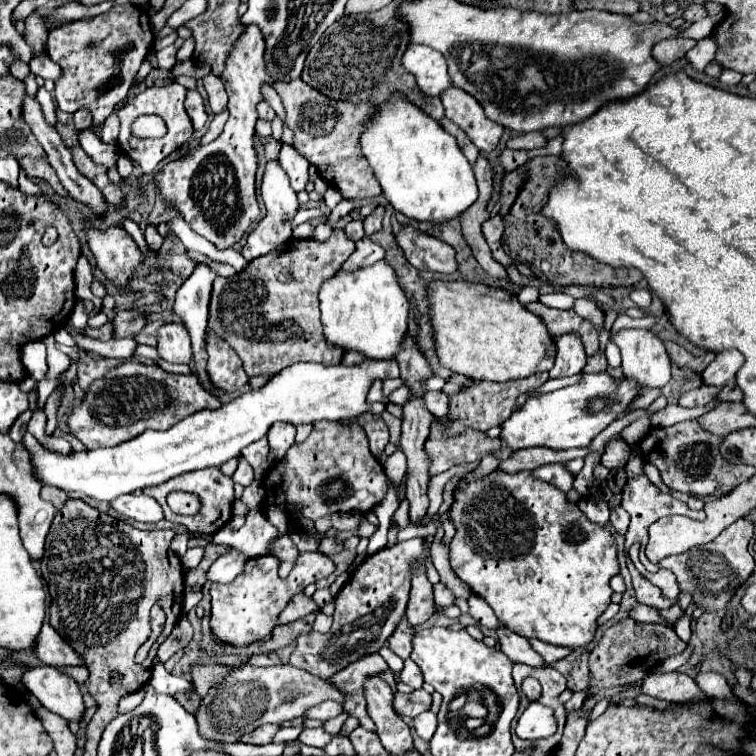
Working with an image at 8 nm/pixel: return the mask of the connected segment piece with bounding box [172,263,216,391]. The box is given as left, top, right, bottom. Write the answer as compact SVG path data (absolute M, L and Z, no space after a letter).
M208 263L196 265L194 273L182 283L176 293L176 301L172 311L182 319L184 327L192 337L192 351L196 363L196 375L210 391L212 385L206 381L206 351L204 351L204 331L208 321L208 303L212 293L212 283L216 279L216 271L210 269Z

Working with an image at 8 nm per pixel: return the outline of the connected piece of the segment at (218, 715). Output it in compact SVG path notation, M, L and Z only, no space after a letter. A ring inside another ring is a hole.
M250 663L238 667L230 677L226 677L224 685L218 689L210 689L206 699L202 699L202 707L196 713L202 735L214 737L216 741L238 741L242 733L248 733L264 723L286 723L298 719L310 709L326 699L334 699L344 703L348 693L340 691L334 683L326 679L318 679L302 669L292 665L276 665L276 667L254 667Z

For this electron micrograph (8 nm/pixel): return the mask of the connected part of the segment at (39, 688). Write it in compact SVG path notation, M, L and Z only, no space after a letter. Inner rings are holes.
M38 665L24 671L22 683L48 711L64 717L66 721L80 721L84 701L78 683L72 677L54 667Z

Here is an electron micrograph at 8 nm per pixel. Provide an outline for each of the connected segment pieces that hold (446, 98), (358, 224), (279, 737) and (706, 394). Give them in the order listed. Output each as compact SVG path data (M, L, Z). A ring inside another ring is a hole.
M448 87L446 91L442 91L440 99L446 109L446 117L456 121L456 125L464 129L464 133L480 151L490 153L496 149L504 127L490 121L484 115L482 105L470 93L458 87Z
M352 219L352 221L344 227L344 231L346 231L346 235L348 235L352 241L358 241L358 239L366 237L364 227L362 227L362 221L360 221L360 219Z
M296 725L296 727L282 727L282 729L274 735L274 741L272 741L272 743L284 743L284 741L288 741L288 739L296 739L302 729L304 729L302 725Z
M702 385L698 389L690 389L690 391L682 393L682 397L680 397L678 403L682 407L704 407L704 405L708 405L718 395L718 391L720 389L710 389L706 385Z

